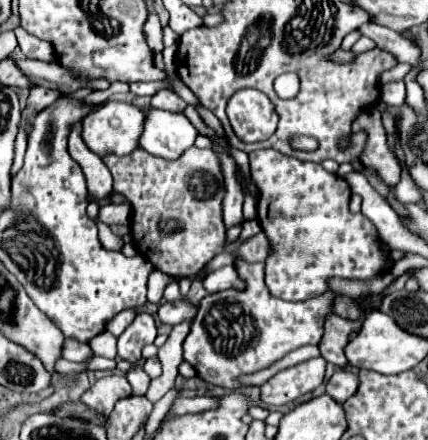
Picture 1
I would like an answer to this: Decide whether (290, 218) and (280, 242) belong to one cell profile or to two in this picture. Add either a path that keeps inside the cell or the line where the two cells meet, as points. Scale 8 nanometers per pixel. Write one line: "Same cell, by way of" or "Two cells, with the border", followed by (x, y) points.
Same cell, by way of (290, 233)

